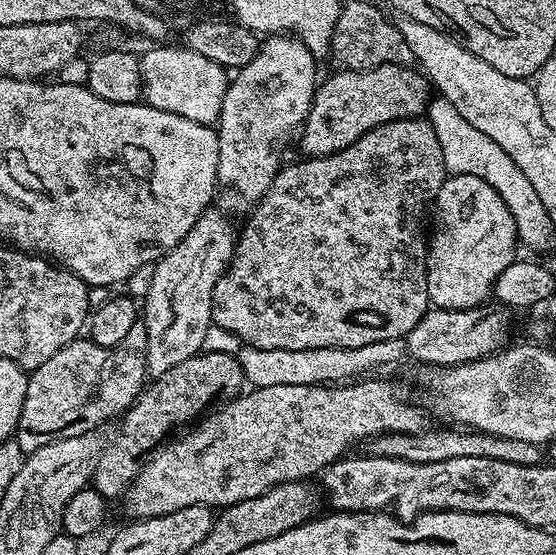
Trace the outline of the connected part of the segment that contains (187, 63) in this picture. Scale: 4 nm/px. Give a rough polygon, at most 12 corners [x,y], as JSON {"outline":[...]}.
{"outline":[[186,46],[139,56],[148,106],[215,124],[229,72]]}

